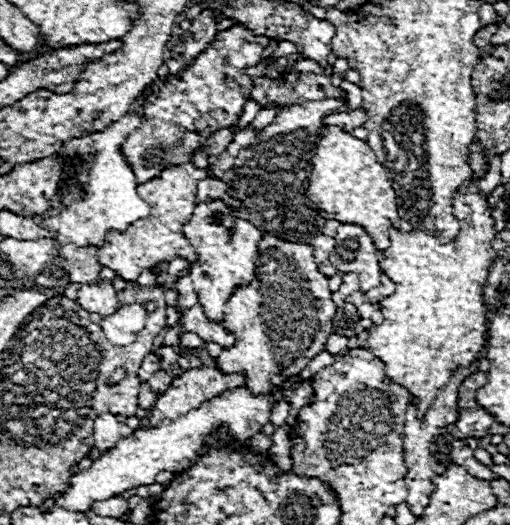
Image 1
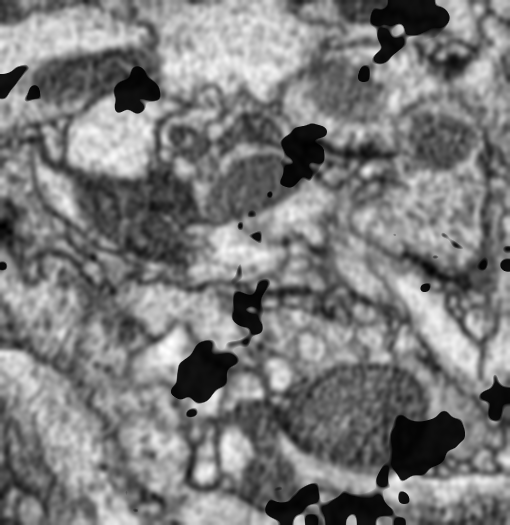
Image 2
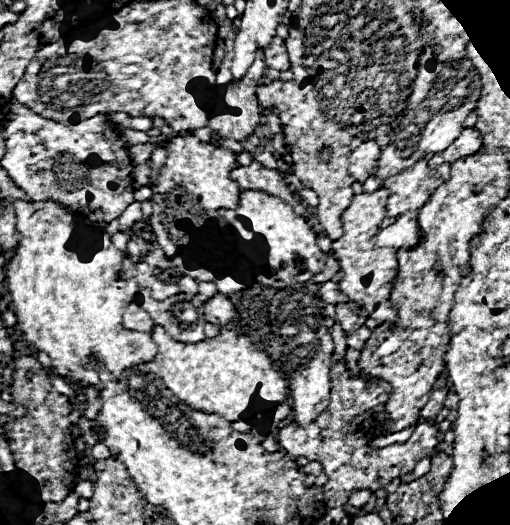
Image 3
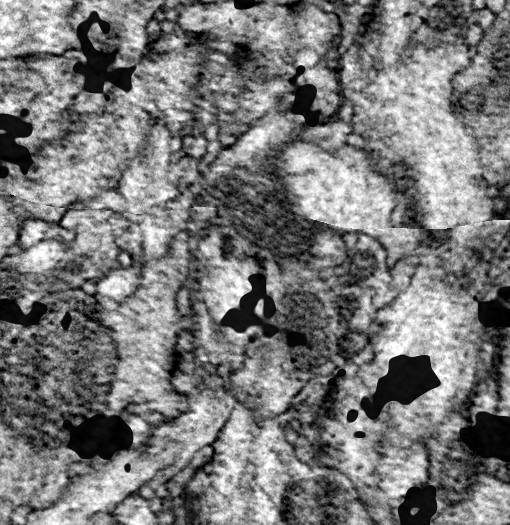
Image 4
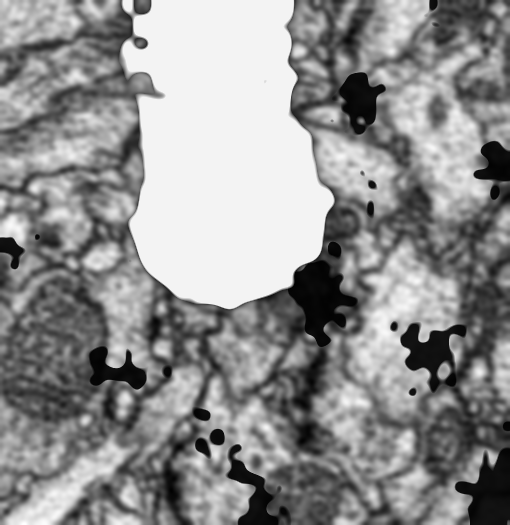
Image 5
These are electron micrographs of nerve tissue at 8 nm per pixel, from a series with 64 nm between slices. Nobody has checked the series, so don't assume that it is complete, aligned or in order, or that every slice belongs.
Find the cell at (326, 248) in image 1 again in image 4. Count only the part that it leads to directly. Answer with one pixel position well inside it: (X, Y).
(327, 245)

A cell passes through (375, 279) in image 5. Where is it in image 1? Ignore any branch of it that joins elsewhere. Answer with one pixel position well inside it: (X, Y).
(435, 324)

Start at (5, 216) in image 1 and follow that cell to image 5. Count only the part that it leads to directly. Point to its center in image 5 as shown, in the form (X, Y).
(1, 201)

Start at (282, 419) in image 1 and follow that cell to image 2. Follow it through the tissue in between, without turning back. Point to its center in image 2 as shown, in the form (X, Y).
(334, 174)

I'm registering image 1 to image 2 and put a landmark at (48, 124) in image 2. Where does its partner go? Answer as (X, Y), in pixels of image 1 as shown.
(362, 121)

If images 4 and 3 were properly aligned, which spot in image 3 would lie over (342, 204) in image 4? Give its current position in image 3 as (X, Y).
(215, 367)

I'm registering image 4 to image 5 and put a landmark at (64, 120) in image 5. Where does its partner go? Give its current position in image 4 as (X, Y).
(67, 145)

